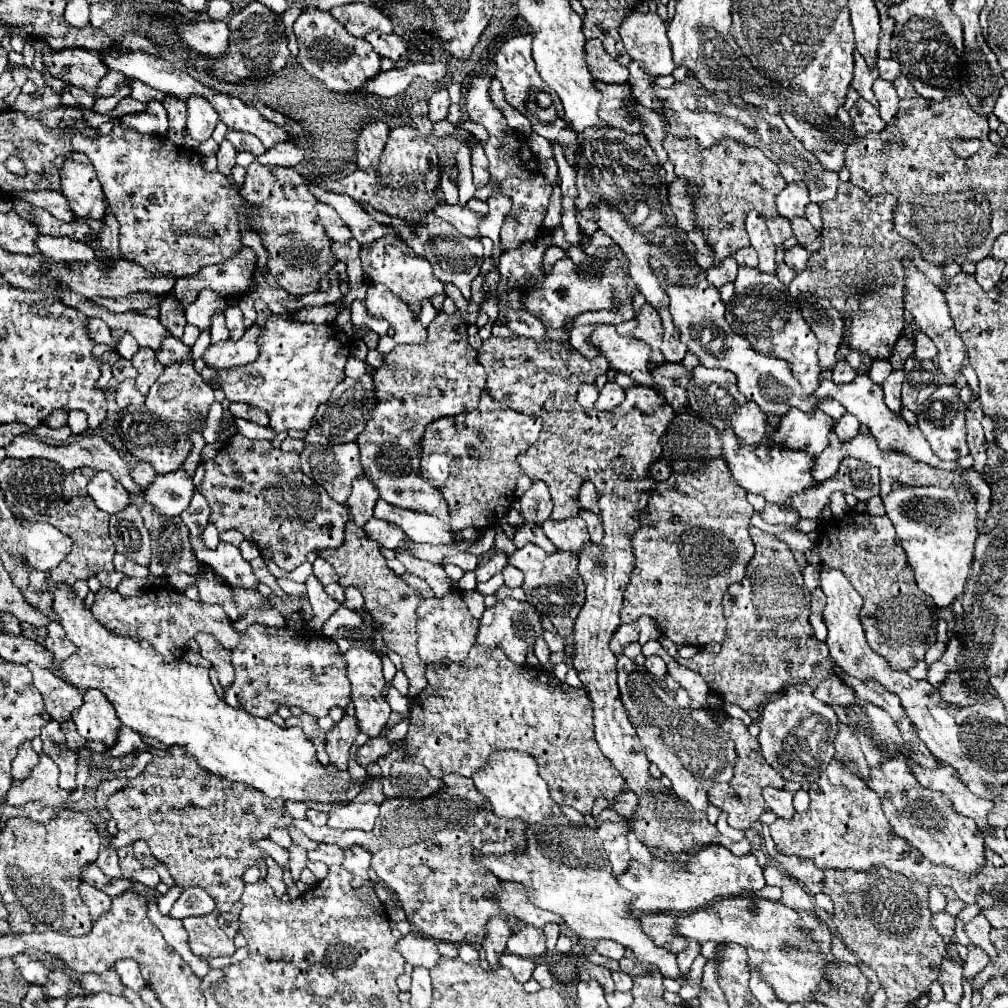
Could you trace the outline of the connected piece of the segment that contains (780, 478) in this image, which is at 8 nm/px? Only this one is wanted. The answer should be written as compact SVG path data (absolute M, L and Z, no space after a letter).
M726 429L720 433L722 439L722 457L726 459L734 479L738 481L738 485L742 485L748 493L756 493L762 495L766 501L770 503L786 503L788 499L792 499L792 495L802 495L806 489L818 487L816 481L812 479L812 467L814 467L814 459L808 453L802 451L786 451L782 447L774 447L770 451L772 461L770 463L762 463L756 455L754 455L754 445L742 445L736 435Z

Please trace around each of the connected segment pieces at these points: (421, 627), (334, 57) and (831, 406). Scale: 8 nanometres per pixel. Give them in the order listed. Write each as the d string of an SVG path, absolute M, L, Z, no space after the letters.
M406 573L406 575L402 575L402 579L410 587L418 589L422 593L422 597L424 597L420 607L418 607L418 627L416 627L420 659L426 661L426 663L440 661L444 657L450 659L450 661L464 661L468 651L474 645L474 637L478 635L478 621L470 615L466 603L460 597L460 591L444 595L444 599L436 599L432 589L422 579L418 579L416 575Z
M328 11L302 13L294 23L298 41L298 63L308 73L328 73L328 85L338 85L336 93L358 91L370 77L380 71L380 57L368 45L366 39L350 35Z
M832 399L822 401L820 405L822 405L820 409L822 409L822 411L826 411L826 415L830 415L834 421L838 421L838 419L840 419L840 417L846 413L846 409L844 409L844 407L842 407L838 401L832 401Z

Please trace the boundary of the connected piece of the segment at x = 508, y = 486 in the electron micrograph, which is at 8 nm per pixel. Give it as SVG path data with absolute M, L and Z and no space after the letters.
M486 391L480 395L480 403L470 413L460 413L454 417L442 417L436 421L432 431L432 423L426 427L426 433L420 441L422 453L420 453L420 477L430 481L446 499L450 507L450 527L454 531L462 531L466 527L474 529L490 529L496 525L496 521L502 521L506 513L512 507L516 481L522 475L516 457L518 453L526 451L540 433L542 421L540 417L526 417L516 411L512 411L506 405L498 405L490 399Z

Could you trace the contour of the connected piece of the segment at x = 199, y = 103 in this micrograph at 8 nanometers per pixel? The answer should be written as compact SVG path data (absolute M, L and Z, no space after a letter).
M200 95L190 97L186 105L188 105L188 123L186 123L188 135L196 141L206 141L208 137L212 137L212 131L218 123L218 115L212 109L212 105Z

